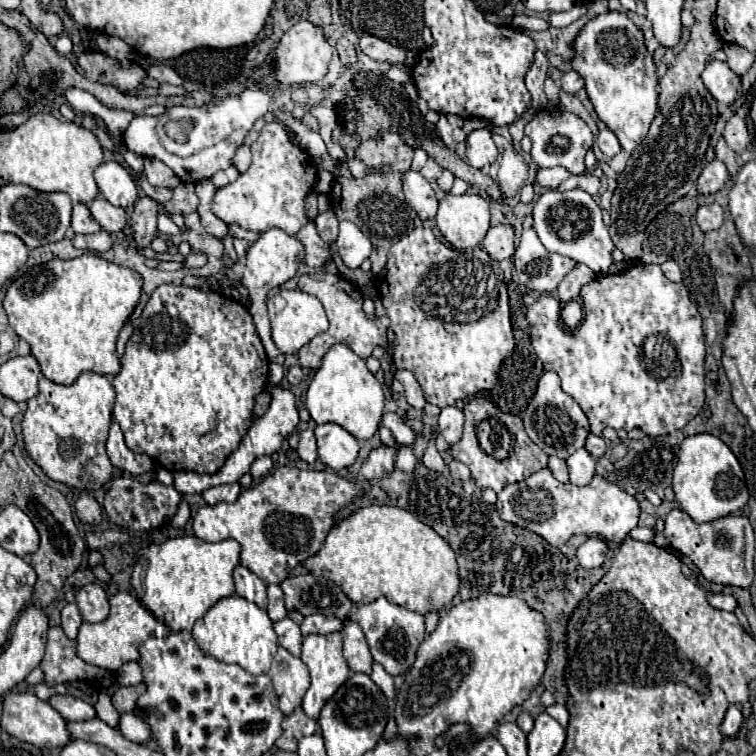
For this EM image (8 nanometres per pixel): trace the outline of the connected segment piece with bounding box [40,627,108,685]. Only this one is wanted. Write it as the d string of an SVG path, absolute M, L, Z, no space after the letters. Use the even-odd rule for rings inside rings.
M62 627L48 629L46 653L40 667L44 669L46 685L58 685L58 683L68 683L68 681L96 683L100 677L108 675L108 671L88 665L76 655L76 643L66 639Z

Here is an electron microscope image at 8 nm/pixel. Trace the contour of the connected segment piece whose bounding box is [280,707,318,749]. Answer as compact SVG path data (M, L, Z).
M296 707L290 715L284 717L282 721L282 729L284 729L284 735L280 741L288 741L290 747L294 749L294 743L304 737L304 735L314 735L316 729L318 729L318 723L314 719L310 719L302 707Z

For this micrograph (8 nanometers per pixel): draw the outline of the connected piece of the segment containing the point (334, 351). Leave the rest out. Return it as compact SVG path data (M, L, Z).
M344 343L334 345L322 361L322 367L316 371L308 393L306 407L316 423L336 423L344 427L350 435L360 439L370 439L378 427L382 417L384 393L376 377L366 369L366 363L350 351Z

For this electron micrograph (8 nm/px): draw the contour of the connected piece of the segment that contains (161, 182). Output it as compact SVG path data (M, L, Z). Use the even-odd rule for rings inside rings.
M144 159L144 175L154 187L176 187L180 179L174 175L170 167L166 167L162 161L156 159Z

